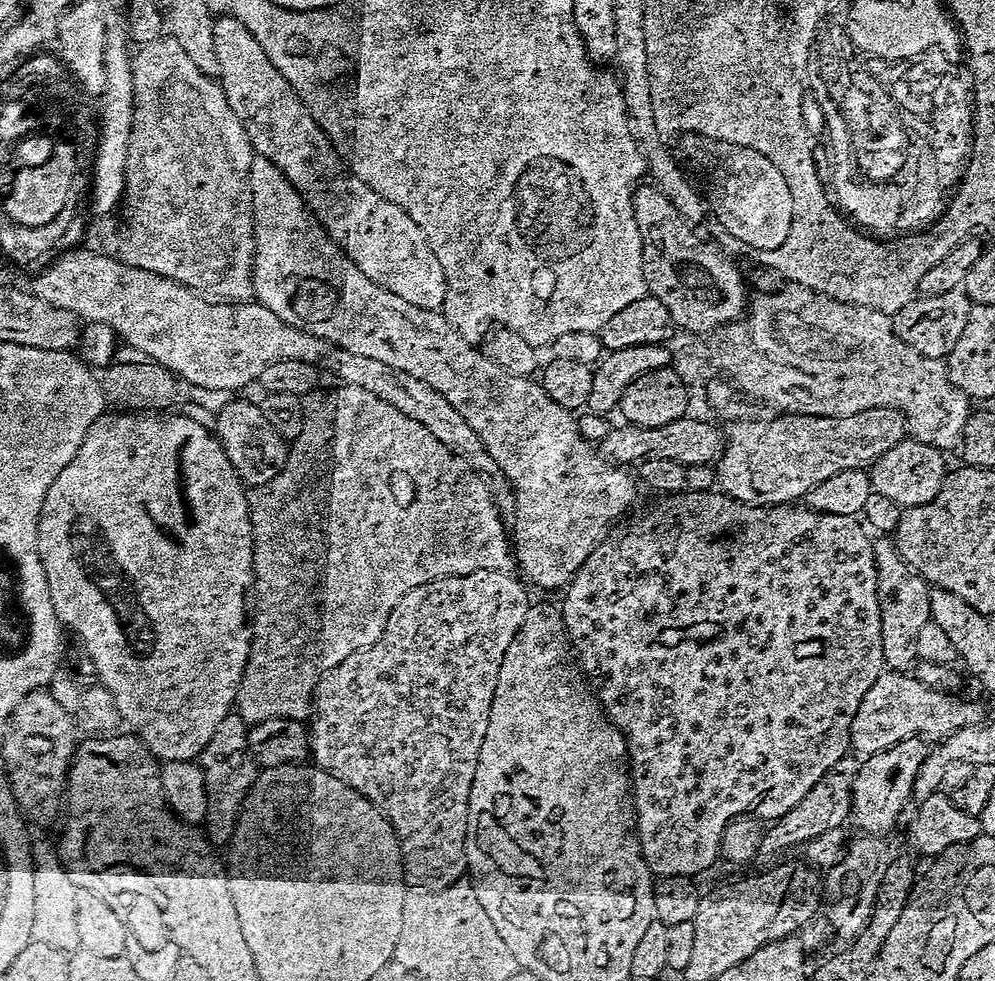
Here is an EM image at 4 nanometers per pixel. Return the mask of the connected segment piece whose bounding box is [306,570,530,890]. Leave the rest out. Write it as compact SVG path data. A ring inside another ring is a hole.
M474 570L474 574L447 576L426 582L422 586L414 586L414 590L410 590L410 594L406 594L402 602L394 606L394 610L390 610L390 618L386 618L386 630L382 630L382 638L378 638L374 646L366 646L350 654L350 658L342 658L338 666L334 666L316 683L312 692L310 719L306 724L311 763L326 770L326 774L334 774L338 782L346 782L346 786L358 790L362 798L369 800L388 819L400 843L404 879L416 890L435 890L455 884L465 875L468 867L466 822L470 806L470 786L474 786L474 770L482 754L482 742L486 742L486 726L490 726L490 710L494 706L498 670L502 670L502 658L506 650L510 650L510 642L514 642L514 634L518 634L530 603L527 592L529 589L514 577L512 572Z

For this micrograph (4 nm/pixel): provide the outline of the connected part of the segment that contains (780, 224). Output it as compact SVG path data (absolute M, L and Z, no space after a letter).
M684 134L678 143L681 157L684 155L686 159L708 168L712 175L712 188L716 191L712 204L710 200L711 215L712 212L716 215L717 222L734 239L741 240L748 248L756 248L757 253L769 252L786 242L790 222L794 222L794 196L790 194L790 186L786 186L786 178L782 178L782 170L778 170L770 158L758 154L758 150L705 136Z

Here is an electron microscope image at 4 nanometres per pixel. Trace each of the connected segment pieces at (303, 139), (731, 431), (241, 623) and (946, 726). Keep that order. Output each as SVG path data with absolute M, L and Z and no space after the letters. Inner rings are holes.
M232 16L219 17L214 26L214 47L220 67L218 83L230 102L230 110L238 114L252 143L253 153L266 158L274 166L278 166L278 170L282 170L282 174L296 187L297 192L303 194L304 203L312 211L312 215L354 262L354 266L358 266L358 270L362 270L366 278L370 278L370 282L378 282L378 286L390 290L390 294L398 294L398 298L411 302L414 306L443 309L448 289L446 274L442 270L442 262L438 262L434 250L430 250L430 242L426 242L422 226L418 226L418 222L414 222L414 218L410 218L410 214L406 214L402 206L394 206L394 202L382 198L382 194L378 194L355 176L344 174L340 180L341 165L335 148L328 141L328 135L318 126L318 122L314 122L311 112L304 109L303 102L290 82L286 82L286 78L282 78L278 70L274 70L262 46L258 46L254 34L250 34L250 30L242 26L242 22Z
M871 408L845 416L801 416L799 414L772 414L769 420L732 420L723 425L724 449L714 467L716 484L725 496L758 508L788 506L807 497L826 478L842 474L842 470L871 469L872 463L886 450L894 450L908 436L908 423L897 408Z
M108 410L105 411L104 415L99 416L90 426L90 430L86 430L86 438L82 438L82 446L78 446L78 454L74 454L74 458L70 458L70 462L62 469L62 474L58 474L58 478L54 478L54 482L50 482L50 490L46 490L46 498L42 502L42 510L38 518L38 542L36 543L36 549L42 558L42 570L46 570L46 582L50 586L50 602L54 602L54 614L60 619L61 625L67 631L69 628L70 631L77 632L80 635L77 636L79 643L84 644L90 658L94 658L99 683L103 684L106 690L110 690L110 694L114 694L114 702L118 702L121 721L127 727L129 724L133 728L129 729L134 733L136 739L141 740L160 762L165 760L195 761L199 757L200 751L206 746L206 742L210 742L214 730L218 730L222 718L226 718L228 713L233 711L236 693L240 690L242 674L246 670L248 655L252 649L252 630L250 627L250 593L254 588L252 578L252 523L248 513L246 485L240 481L240 476L234 470L230 458L226 458L220 441L209 429L207 432L198 421L191 420L188 416L172 415L176 414L129 414L119 410Z
M885 670L874 686L866 690L866 698L862 698L858 714L854 714L854 722L850 726L851 747L857 753L864 752L863 755L869 757L906 738L919 736L925 742L939 742L962 730L962 726L974 726L978 723L976 716L960 716L971 710L971 702L959 700L958 697L926 686L907 671Z

